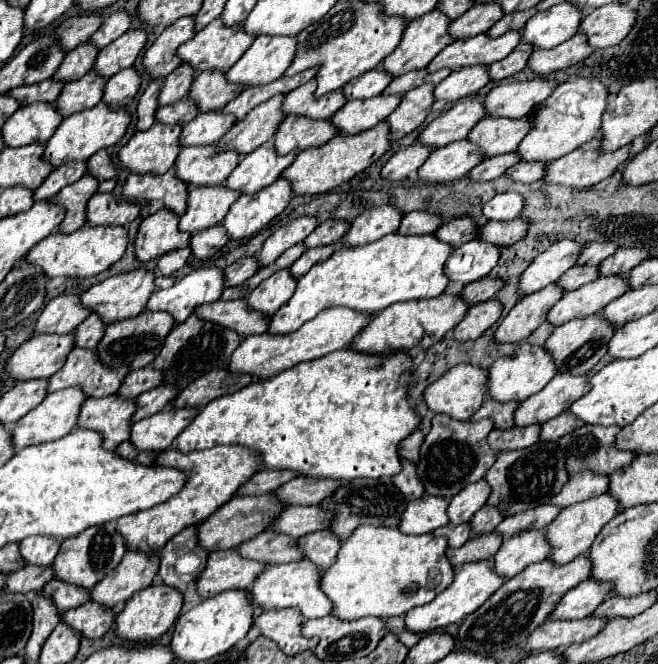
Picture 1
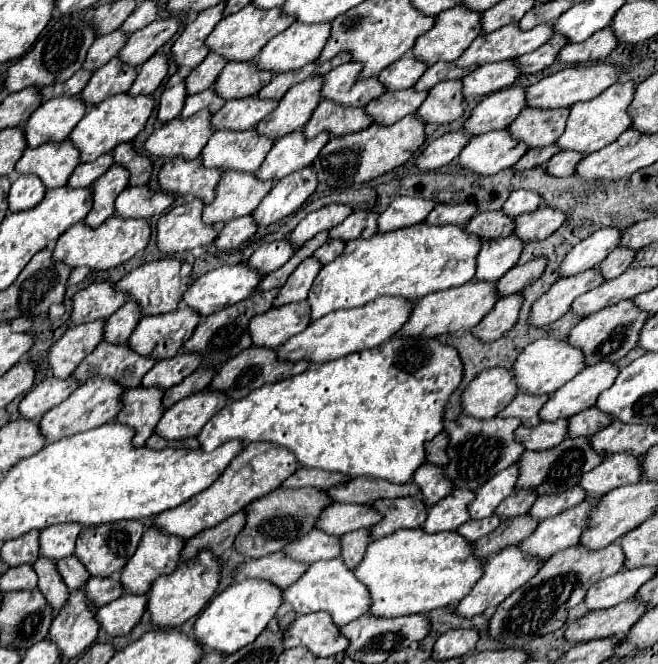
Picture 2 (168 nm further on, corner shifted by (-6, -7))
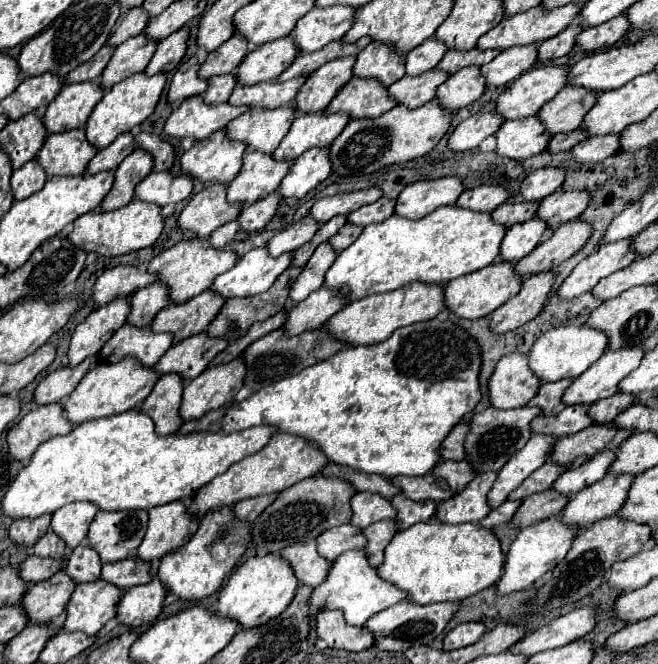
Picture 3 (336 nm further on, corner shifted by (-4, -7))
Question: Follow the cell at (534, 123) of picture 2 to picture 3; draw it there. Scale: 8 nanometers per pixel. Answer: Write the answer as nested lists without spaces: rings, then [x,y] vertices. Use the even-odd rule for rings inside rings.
[[[565,86],[553,100],[549,100],[537,116],[551,134],[573,132],[583,124],[585,114],[593,108],[599,92],[587,88]]]

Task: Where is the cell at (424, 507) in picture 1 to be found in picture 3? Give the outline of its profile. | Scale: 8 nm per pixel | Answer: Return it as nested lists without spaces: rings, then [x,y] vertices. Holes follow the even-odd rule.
[[[497,472],[479,474],[463,492],[439,504],[437,518],[447,524],[479,522],[481,518],[485,518],[491,512],[487,494],[489,494],[489,488],[493,488],[495,478],[497,478]]]

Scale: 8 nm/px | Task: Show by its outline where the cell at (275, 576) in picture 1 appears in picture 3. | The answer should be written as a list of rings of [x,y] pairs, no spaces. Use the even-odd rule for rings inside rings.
[[[349,550],[343,552],[331,566],[327,580],[313,590],[311,596],[311,612],[315,614],[317,610],[333,610],[339,608],[345,614],[345,620],[353,626],[365,626],[365,620],[369,616],[401,602],[407,598],[407,592],[397,588],[395,584],[389,584],[377,576],[377,568],[365,560],[365,550]]]

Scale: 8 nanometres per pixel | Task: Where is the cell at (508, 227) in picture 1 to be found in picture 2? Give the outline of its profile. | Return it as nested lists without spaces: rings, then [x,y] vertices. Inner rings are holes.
[[[541,204],[541,208],[529,212],[527,216],[515,218],[515,236],[519,236],[523,242],[535,242],[545,240],[551,236],[561,224],[565,222],[565,214],[553,208],[547,208]]]

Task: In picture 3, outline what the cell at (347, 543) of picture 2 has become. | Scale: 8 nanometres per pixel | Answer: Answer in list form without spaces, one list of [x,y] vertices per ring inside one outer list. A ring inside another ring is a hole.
[[[381,520],[381,522],[375,522],[371,526],[367,526],[365,530],[365,536],[369,540],[367,544],[367,554],[369,554],[369,562],[373,566],[379,566],[381,560],[383,560],[383,552],[385,552],[385,546],[389,544],[389,540],[399,532],[397,524],[393,524],[393,520]]]

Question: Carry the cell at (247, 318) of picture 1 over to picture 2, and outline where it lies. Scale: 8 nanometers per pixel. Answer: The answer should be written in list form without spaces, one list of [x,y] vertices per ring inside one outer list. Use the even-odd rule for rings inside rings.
[[[297,302],[279,308],[271,308],[249,320],[249,332],[253,346],[277,348],[291,336],[305,330],[309,324],[309,304]]]

